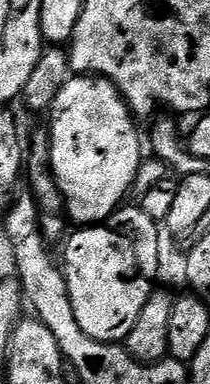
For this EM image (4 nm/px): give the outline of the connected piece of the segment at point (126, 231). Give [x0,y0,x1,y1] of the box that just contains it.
[61,207,160,344]

